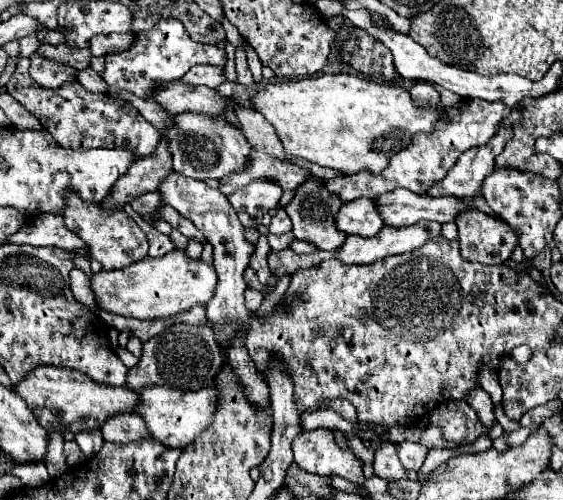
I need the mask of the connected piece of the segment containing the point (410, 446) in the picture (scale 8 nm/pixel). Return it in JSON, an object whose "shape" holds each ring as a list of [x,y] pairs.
{"shape":[[[402,441],[396,445],[398,449],[398,457],[402,461],[402,465],[406,469],[412,469],[412,471],[418,471],[426,459],[426,449],[412,443],[412,441]]]}

